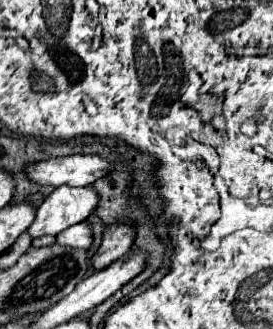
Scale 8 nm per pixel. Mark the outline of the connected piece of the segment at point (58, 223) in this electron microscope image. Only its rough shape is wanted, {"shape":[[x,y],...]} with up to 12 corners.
{"shape":[[59,186],[37,206],[31,238],[57,236],[93,212],[93,188]]}

